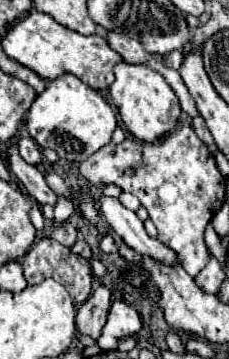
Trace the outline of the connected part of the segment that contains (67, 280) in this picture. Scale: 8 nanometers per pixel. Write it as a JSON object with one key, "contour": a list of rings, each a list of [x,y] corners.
{"contour":[[[41,239],[39,243],[35,243],[27,251],[27,255],[23,259],[23,271],[25,271],[25,279],[27,279],[29,285],[37,285],[37,283],[41,283],[47,277],[55,279],[57,283],[61,283],[69,291],[69,295],[73,297],[73,301],[77,305],[85,303],[89,293],[91,293],[93,273],[91,273],[89,261],[85,257],[81,257],[81,255],[75,255],[69,247],[59,245],[55,239]]]}

